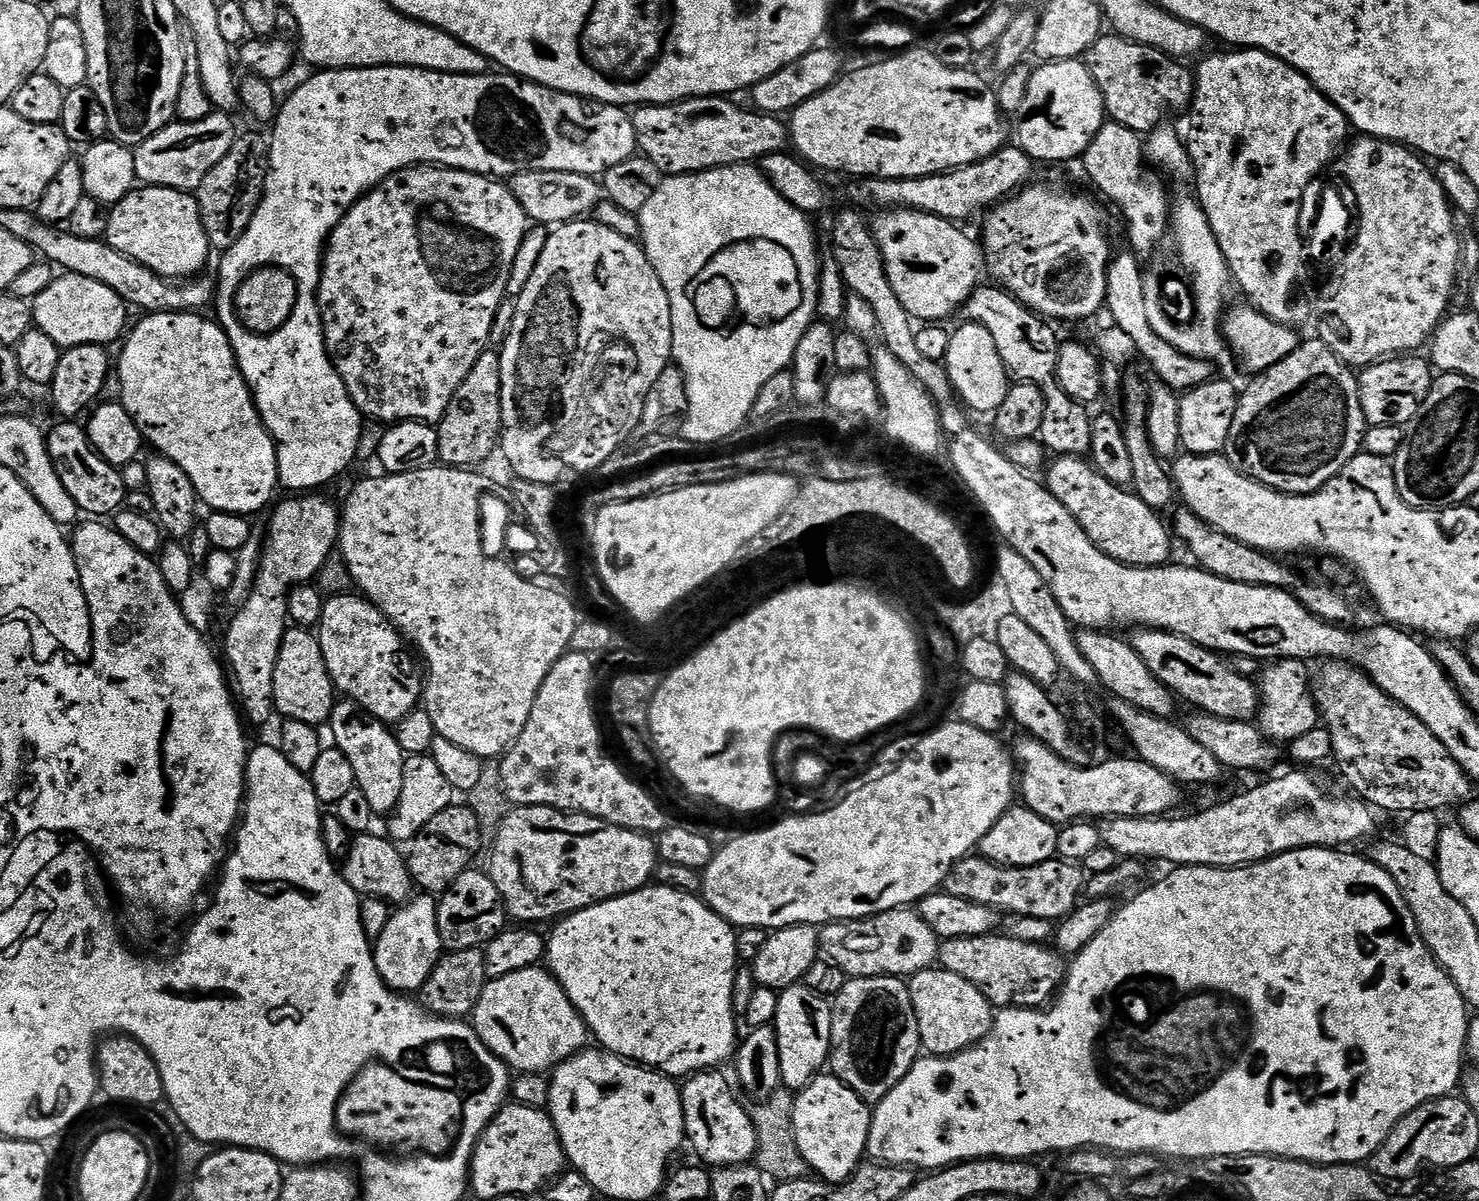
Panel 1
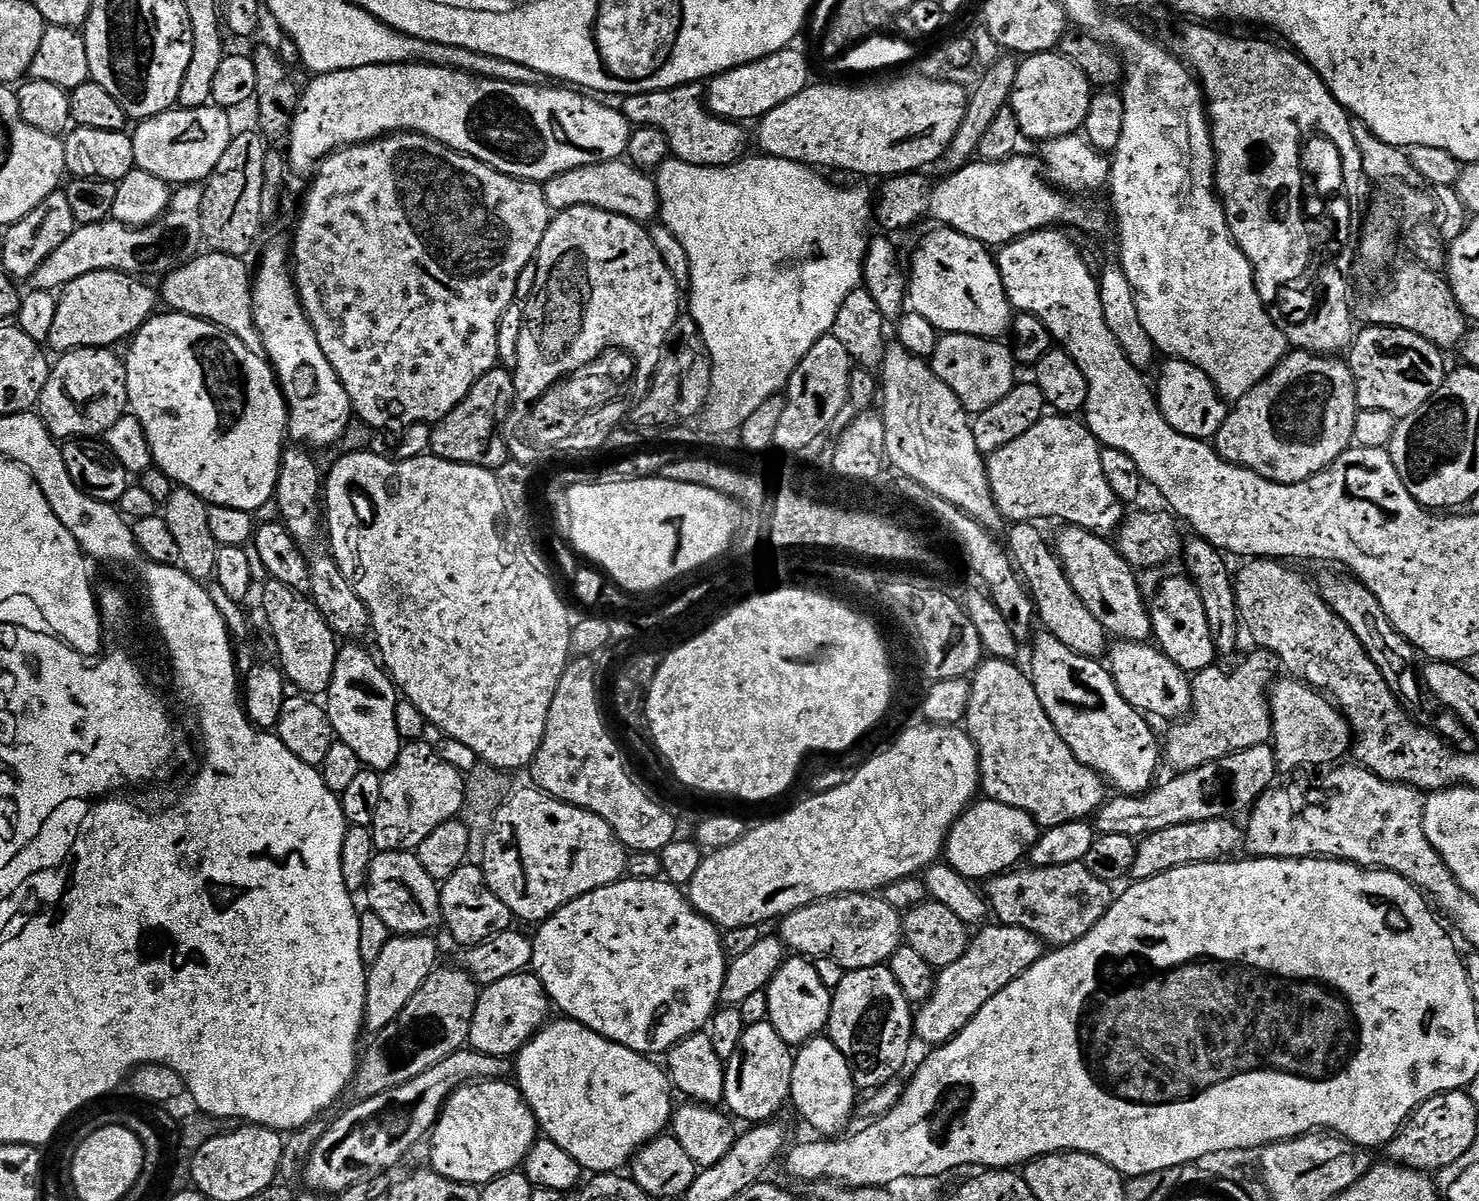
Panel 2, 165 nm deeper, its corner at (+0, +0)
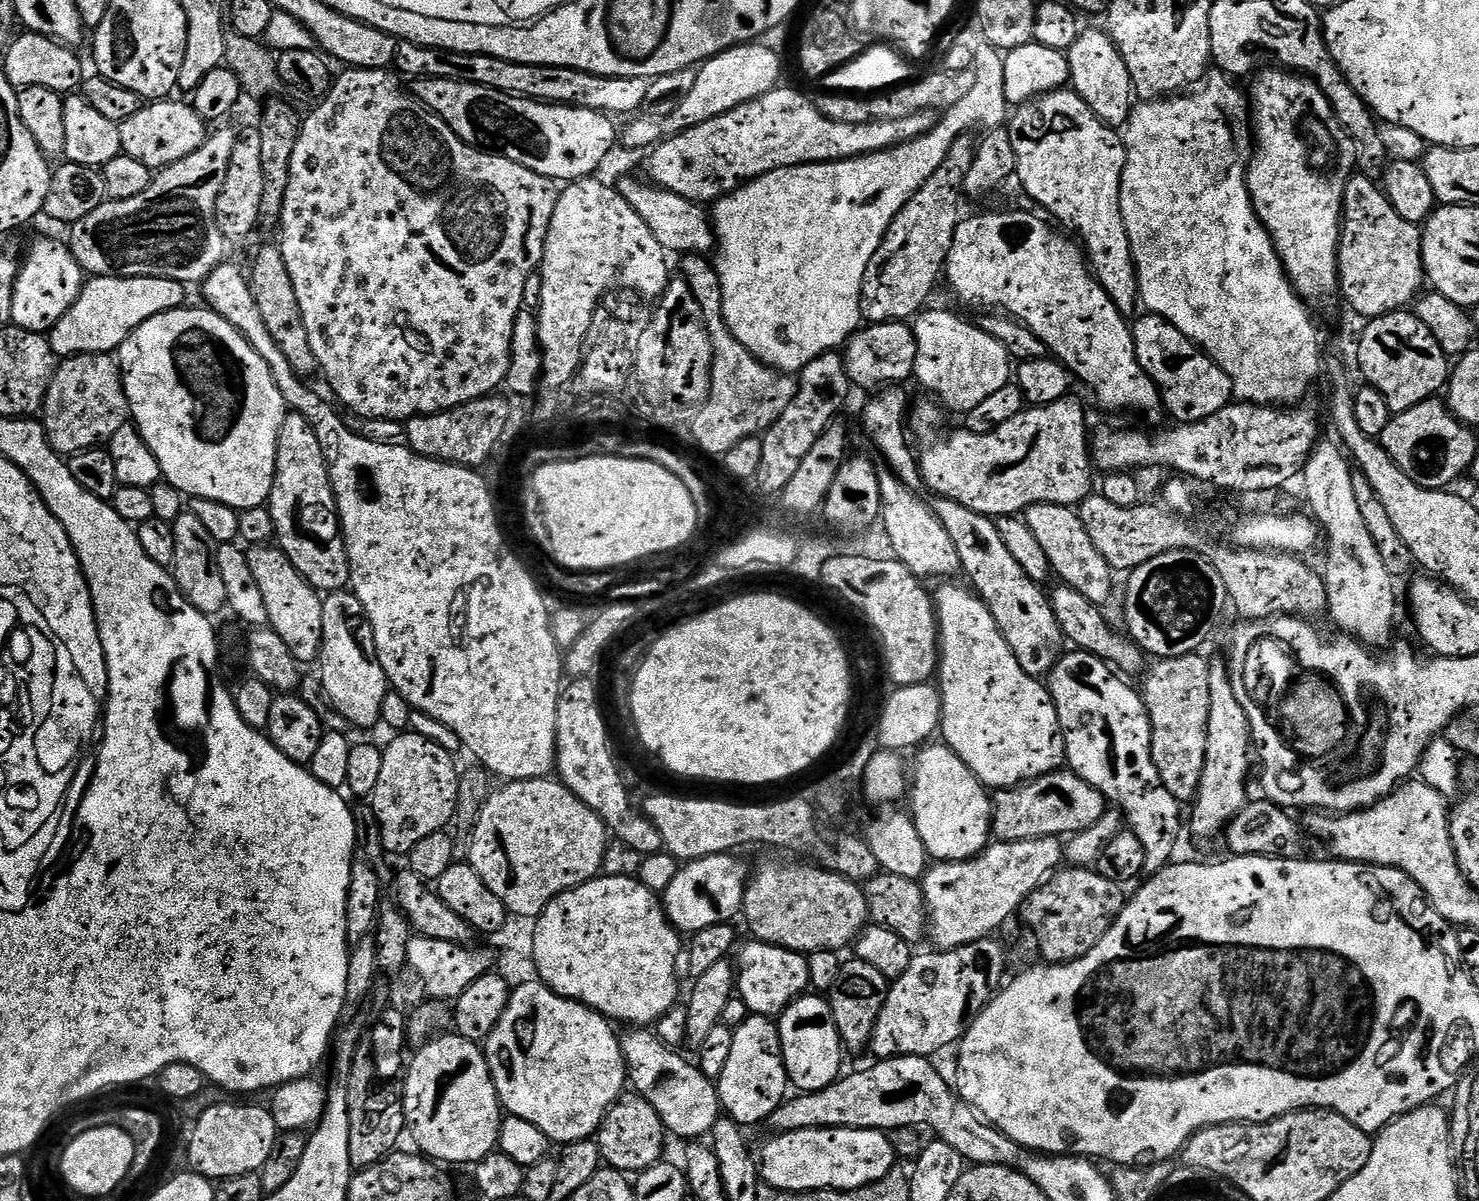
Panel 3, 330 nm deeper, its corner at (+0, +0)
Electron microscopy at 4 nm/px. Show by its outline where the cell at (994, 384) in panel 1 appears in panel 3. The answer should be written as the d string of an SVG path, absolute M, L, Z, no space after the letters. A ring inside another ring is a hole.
M924 310L915 317L914 331L918 342L918 358L914 373L915 383L920 383L925 388L925 393L931 394L949 413L960 412L966 414L979 406L990 394L1002 390L1014 376L1014 360L1008 355L1007 348L998 338L980 328L979 323L963 320L952 312L928 312Z

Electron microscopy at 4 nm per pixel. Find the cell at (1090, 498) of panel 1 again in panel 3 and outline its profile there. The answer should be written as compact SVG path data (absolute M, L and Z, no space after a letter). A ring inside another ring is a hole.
M1069 394L1065 396L1063 400L1059 400L1058 402L1054 402L1053 404L1047 404L1046 406L1042 406L1041 408L1037 408L1035 406L1025 407L1023 412L1019 412L1014 418L1010 418L1010 422L1005 422L1003 426L998 426L998 430L994 430L990 434L974 434L973 432L969 432L967 430L959 430L960 432L954 433L953 436L949 438L949 440L937 439L935 442L932 442L937 442L937 444L930 445L929 448L925 450L925 452L921 451L918 456L920 462L920 476L924 480L924 488L927 489L927 491L932 491L932 494L935 494L936 496L944 496L946 497L946 499L958 502L962 506L966 506L967 508L969 508L970 510L974 510L978 514L982 514L983 516L990 516L993 518L999 518L1001 516L1020 516L1026 511L1027 508L1029 508L1030 506L1034 506L1035 504L1066 504L1069 506L1080 505L1080 503L1082 503L1082 501L1085 500L1087 496L1093 495L1094 480L1092 484L1092 472L1094 473L1094 465L1092 462L1092 454L1090 451L1090 427L1088 428L1088 420L1086 417L1084 417L1083 406L1080 405L1074 397L1075 395Z

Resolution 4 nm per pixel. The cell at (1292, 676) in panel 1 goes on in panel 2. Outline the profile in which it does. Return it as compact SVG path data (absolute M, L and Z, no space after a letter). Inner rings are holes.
M1263 650L1253 651L1253 656L1248 656L1240 665L1237 666L1233 672L1227 672L1226 669L1220 668L1221 666L1213 666L1202 670L1201 672L1195 673L1191 677L1192 682L1192 710L1190 715L1187 718L1181 719L1179 722L1173 723L1172 728L1168 732L1168 741L1163 741L1162 744L1162 756L1166 761L1166 764L1169 764L1172 767L1171 771L1173 773L1178 772L1189 772L1194 770L1198 766L1206 766L1206 762L1214 762L1218 758L1226 758L1230 755L1231 752L1237 752L1238 750L1250 750L1250 746L1262 746L1263 744L1269 743L1272 739L1272 706L1270 703L1270 689L1277 679L1278 673L1276 671L1281 671L1282 665L1279 660L1276 659L1276 656L1273 652L1266 652Z

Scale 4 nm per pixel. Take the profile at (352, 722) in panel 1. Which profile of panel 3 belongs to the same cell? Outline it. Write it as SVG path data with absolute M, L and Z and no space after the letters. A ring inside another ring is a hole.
M351 590L343 592L329 592L323 597L322 606L322 650L318 661L318 675L325 684L330 702L342 718L348 720L355 728L372 728L381 723L382 698L390 691L390 685L382 666L378 662L378 654L374 646L374 630L366 618L366 610L362 610L362 602Z

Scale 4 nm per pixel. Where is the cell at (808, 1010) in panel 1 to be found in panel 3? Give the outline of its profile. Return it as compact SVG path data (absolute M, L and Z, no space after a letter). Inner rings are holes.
M753 939L739 949L736 988L738 995L746 1002L749 1013L754 1016L779 1017L797 998L805 995L810 988L808 957L802 952L791 952L789 948L779 948Z

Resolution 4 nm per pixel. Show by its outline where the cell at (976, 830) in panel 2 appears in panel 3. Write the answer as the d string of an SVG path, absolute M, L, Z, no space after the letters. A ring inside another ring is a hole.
M943 743L923 745L915 756L916 769L913 767L910 772L910 817L917 826L918 838L933 861L973 860L994 836L989 789Z

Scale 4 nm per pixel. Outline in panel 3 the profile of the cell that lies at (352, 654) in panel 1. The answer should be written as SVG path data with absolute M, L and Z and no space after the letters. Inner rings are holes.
M294 411L285 415L282 430L278 434L276 473L266 507L274 518L275 543L284 551L286 558L290 558L294 570L298 570L298 574L302 574L302 578L306 578L306 582L310 582L310 586L321 594L345 591L349 587L352 575L348 551L340 531L340 518L336 510L336 496L332 493L328 463L322 454L322 446L318 446L318 434L314 434L305 416Z

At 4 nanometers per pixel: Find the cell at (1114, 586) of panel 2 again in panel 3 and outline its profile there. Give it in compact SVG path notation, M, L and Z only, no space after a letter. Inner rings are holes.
M1035 504L1022 513L1022 518L1030 530L1034 530L1034 538L1038 538L1042 550L1046 550L1046 558L1050 562L1054 576L1061 585L1078 590L1082 598L1103 606L1110 595L1111 574L1106 558L1098 554L1090 534L1086 534L1086 526L1082 526L1082 518L1075 507L1066 504Z

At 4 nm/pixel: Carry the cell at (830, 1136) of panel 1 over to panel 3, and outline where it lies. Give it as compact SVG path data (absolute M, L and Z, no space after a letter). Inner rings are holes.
M805 994L797 998L786 1011L780 1013L778 1027L784 1069L788 1072L789 1085L797 1093L817 1092L840 1079L840 1035L834 1022L832 1005L823 995Z

